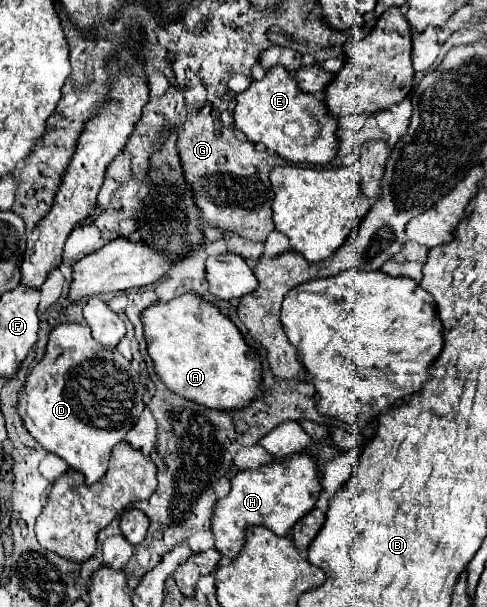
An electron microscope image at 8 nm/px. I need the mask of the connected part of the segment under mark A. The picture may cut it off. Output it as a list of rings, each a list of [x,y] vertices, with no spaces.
[[[182,294],[168,304],[156,302],[154,306],[146,308],[142,322],[148,352],[154,360],[154,370],[174,394],[180,394],[182,398],[194,400],[196,404],[214,410],[238,410],[252,404],[254,398],[262,396],[262,364],[258,352],[246,344],[240,330],[214,304],[204,302],[196,294]]]

